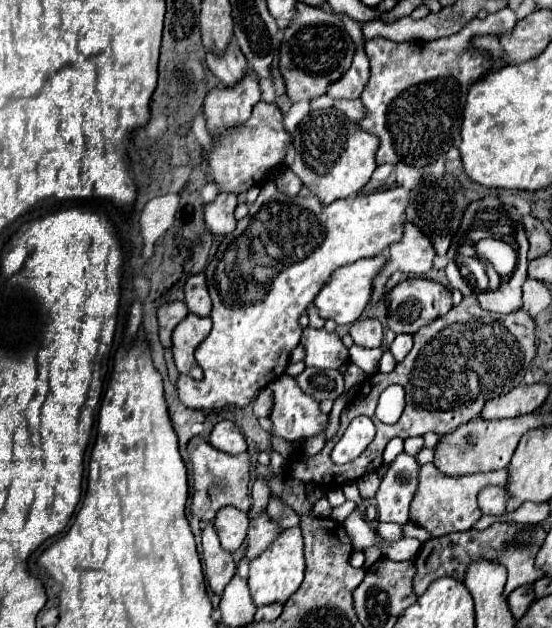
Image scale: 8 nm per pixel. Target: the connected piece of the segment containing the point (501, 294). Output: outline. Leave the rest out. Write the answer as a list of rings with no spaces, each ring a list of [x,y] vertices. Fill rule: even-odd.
[[[519,256],[511,278],[505,280],[501,288],[497,288],[495,292],[477,292],[483,310],[509,314],[521,308],[521,286],[525,280],[527,280],[527,258]]]

